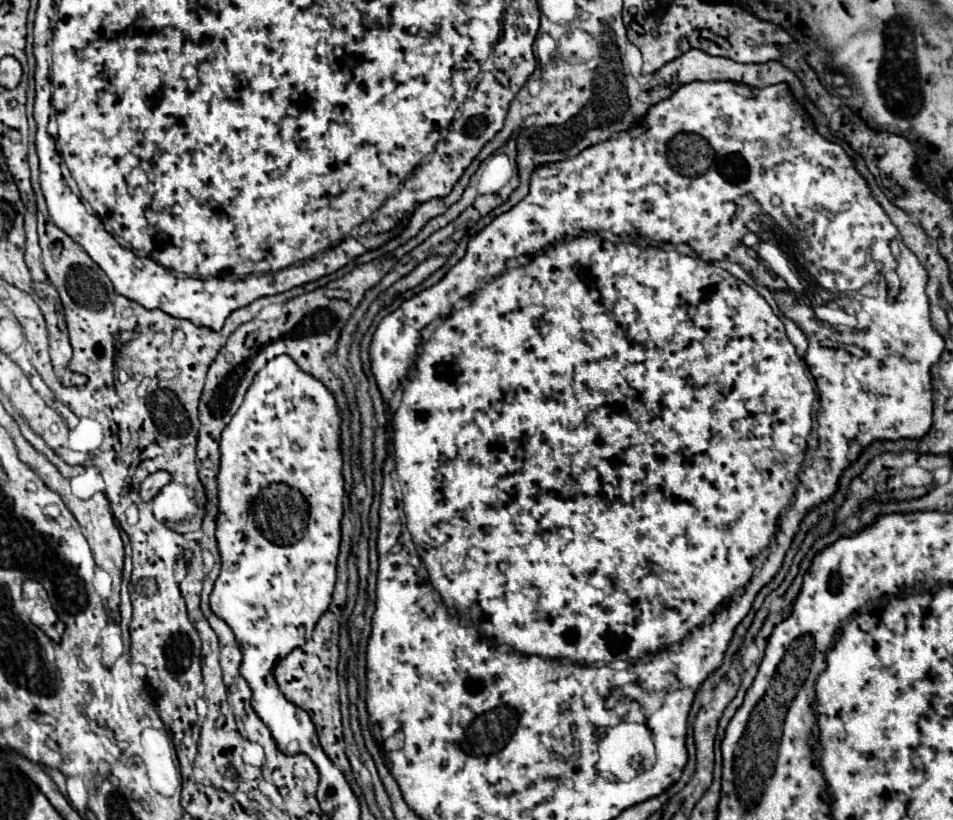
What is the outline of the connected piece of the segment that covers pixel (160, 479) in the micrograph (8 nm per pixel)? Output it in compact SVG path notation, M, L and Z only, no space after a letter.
M156 471L156 473L148 475L140 485L142 501L150 501L166 483L170 483L170 473L166 473L166 471Z

